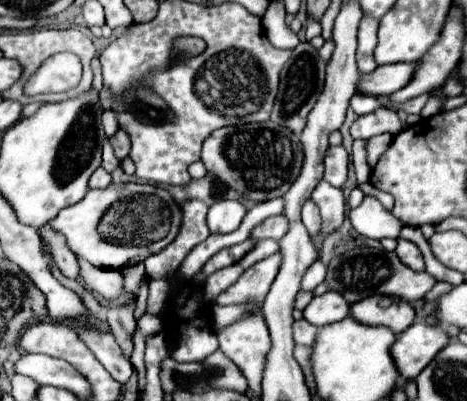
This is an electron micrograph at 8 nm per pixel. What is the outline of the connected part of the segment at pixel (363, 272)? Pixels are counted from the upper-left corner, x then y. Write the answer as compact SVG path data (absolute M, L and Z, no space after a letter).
M355 248L349 254L341 254L331 260L327 266L327 278L329 290L339 292L341 296L347 298L347 302L359 302L367 296L373 294L385 294L385 296L399 296L405 298L407 302L423 298L433 284L437 282L429 272L415 272L407 268L395 252L389 252L389 262L387 262L387 252L385 250L375 250L375 248Z

